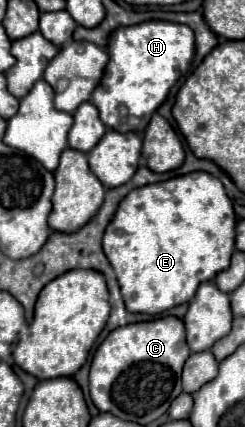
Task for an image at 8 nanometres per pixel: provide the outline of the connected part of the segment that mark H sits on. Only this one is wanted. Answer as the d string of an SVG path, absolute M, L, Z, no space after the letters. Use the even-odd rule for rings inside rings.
M147 20L113 30L109 36L107 52L109 62L101 82L91 94L91 102L97 106L99 116L107 128L117 132L143 132L147 120L167 98L171 86L189 70L189 62L195 52L195 38L193 30L185 24ZM129 116L139 118L139 126L129 126Z

